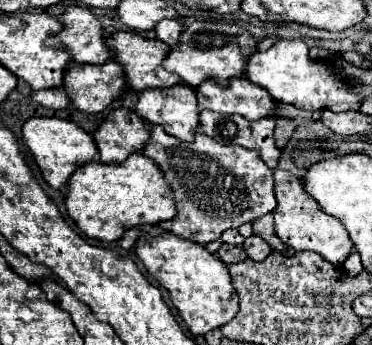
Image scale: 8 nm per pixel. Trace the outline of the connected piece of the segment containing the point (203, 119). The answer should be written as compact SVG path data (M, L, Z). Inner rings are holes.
M214 111L200 113L200 131L222 145L240 145L258 151L270 169L276 169L280 149L274 145L274 117L248 121L240 115L222 115Z

